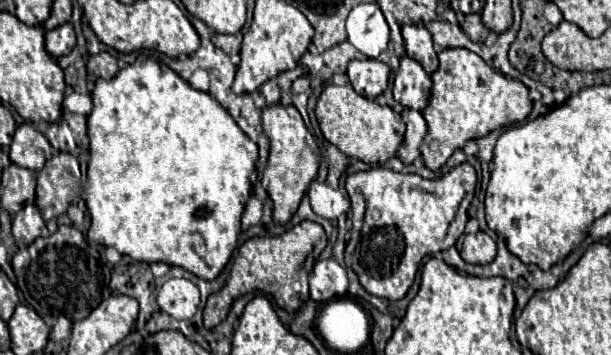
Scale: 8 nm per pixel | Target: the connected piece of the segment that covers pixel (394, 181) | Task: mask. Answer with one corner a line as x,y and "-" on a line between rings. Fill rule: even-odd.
467,162
437,179
403,175
385,167
373,167
345,179
347,193
351,193
351,197
361,195
365,199
363,233
359,231
359,241
347,243
345,249
345,263
355,269
365,291
391,301
405,297
415,281
415,273
423,257
441,251
447,227
465,197
463,184
466,191
475,191
477,174

